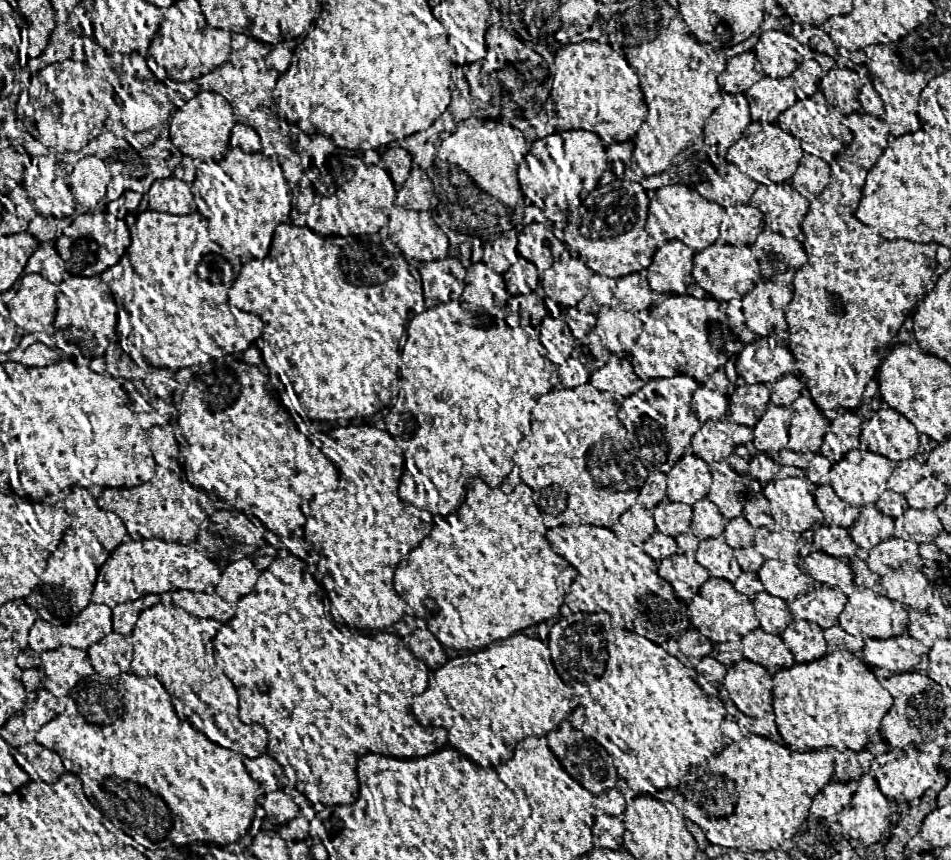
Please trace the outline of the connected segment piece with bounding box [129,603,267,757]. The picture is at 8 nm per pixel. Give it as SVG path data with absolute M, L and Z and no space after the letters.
M157 603L143 609L129 635L135 655L131 671L137 677L155 675L171 695L179 719L191 723L213 743L229 747L243 757L267 753L267 731L261 725L243 725L237 717L237 691L233 683L213 663L213 637L219 629L215 619L195 617L181 607Z

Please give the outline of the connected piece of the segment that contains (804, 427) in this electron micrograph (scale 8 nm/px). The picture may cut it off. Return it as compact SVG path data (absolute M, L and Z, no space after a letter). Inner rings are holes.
M807 397L795 399L791 409L793 409L793 423L787 447L793 453L817 451L823 445L825 431L829 429L827 417L817 409L813 399Z

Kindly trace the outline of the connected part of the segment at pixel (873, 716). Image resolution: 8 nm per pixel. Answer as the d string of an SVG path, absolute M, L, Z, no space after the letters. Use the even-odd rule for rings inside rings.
M843 649L829 651L825 657L819 657L811 663L795 663L791 667L779 669L773 675L771 695L773 695L773 713L779 725L779 733L783 741L795 749L837 747L837 749L857 751L865 745L869 733L879 729L881 719L893 707L893 697L879 683L875 673L871 669L865 669L865 665L859 663L853 653Z

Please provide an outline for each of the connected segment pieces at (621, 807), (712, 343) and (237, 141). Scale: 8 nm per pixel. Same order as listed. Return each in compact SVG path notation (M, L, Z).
M615 787L609 789L609 791L603 791L597 797L599 797L599 809L603 813L607 813L607 815L621 815L625 811L625 807L627 807L625 797Z
M669 295L649 311L647 321L643 323L643 333L631 349L633 371L643 381L669 373L687 373L695 381L705 383L727 361L729 335L729 319L715 299Z
M237 123L231 131L231 145L243 151L261 151L261 139L253 127Z

